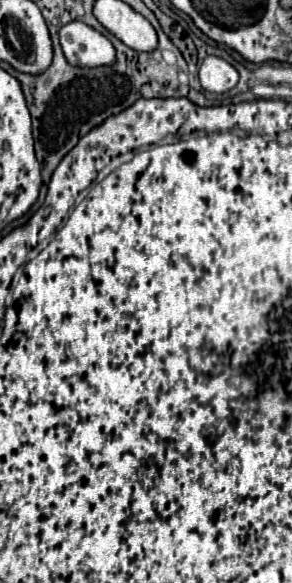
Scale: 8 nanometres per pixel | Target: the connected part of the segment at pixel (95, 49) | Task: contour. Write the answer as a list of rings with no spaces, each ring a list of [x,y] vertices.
[[[82,21],[66,23],[58,35],[62,51],[68,63],[72,65],[98,67],[98,65],[112,65],[116,59],[112,43]]]

